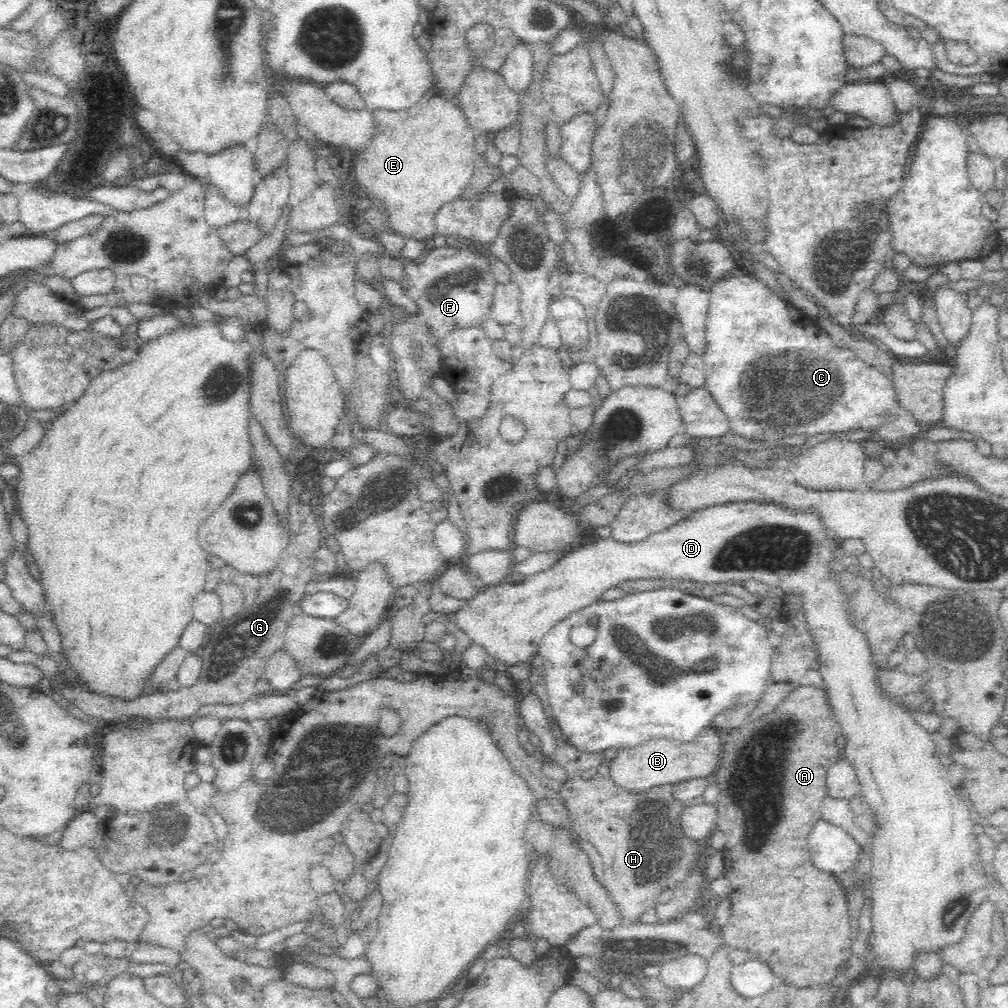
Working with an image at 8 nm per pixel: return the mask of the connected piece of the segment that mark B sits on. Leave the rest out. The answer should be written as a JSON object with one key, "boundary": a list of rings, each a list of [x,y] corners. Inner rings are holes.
{"boundary":[[[711,726],[690,742],[652,739],[634,748],[620,749],[609,764],[611,779],[626,790],[646,790],[653,786],[678,784],[692,778],[710,778],[721,758],[722,732]]]}

